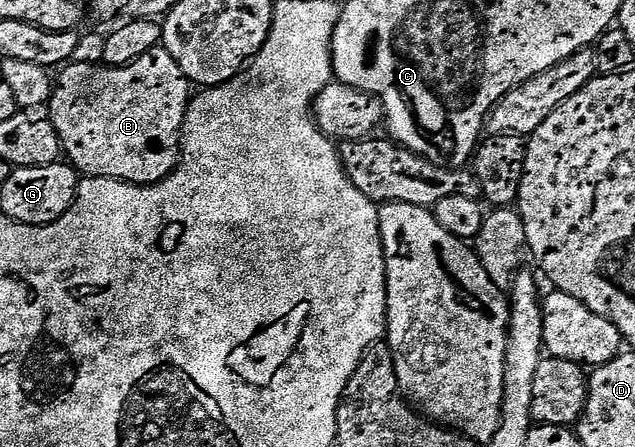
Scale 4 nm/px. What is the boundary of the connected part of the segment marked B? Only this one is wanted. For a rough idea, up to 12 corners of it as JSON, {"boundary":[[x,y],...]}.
{"boundary":[[167,49],[68,64],[49,120],[88,177],[179,164],[193,82]]}

